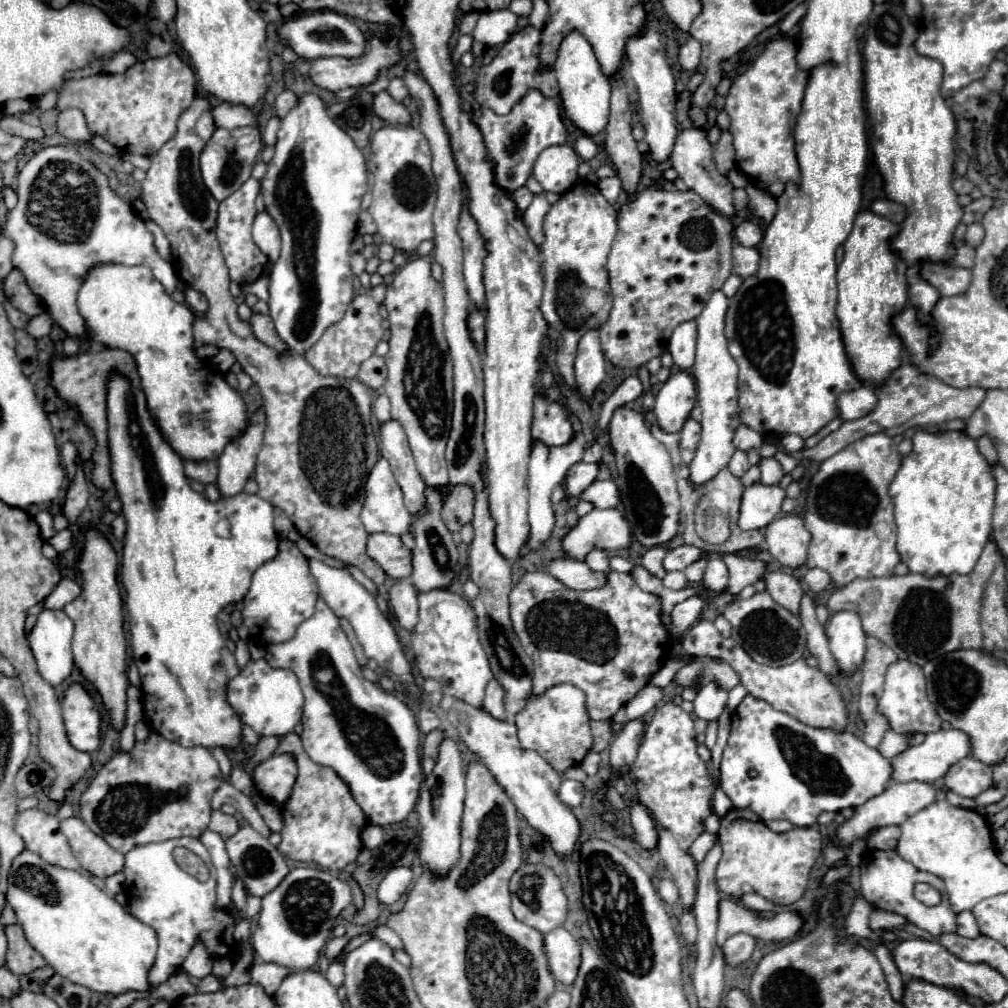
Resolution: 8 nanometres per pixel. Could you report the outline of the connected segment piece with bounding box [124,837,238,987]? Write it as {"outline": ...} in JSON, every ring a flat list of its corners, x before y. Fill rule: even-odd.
{"outline":[[180,837,172,841,152,843,152,845,138,845,126,855,124,865,124,891,128,897,128,911,142,923,150,925,158,935,158,953,156,961,148,971,150,985,164,983,172,973,176,973,184,959,190,955,194,943,202,941,206,951,212,957,232,957,238,949,234,941,234,927,236,919,228,909,216,907,216,869,210,861,208,851,204,845,194,837],[174,847,186,847,194,851,210,869,210,879,200,883,198,879,184,873,172,859]]}

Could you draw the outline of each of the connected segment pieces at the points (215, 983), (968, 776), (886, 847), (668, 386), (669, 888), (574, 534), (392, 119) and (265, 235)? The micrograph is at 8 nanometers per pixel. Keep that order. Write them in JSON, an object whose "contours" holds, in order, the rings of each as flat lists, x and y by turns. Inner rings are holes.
{"contours":[[[204,977,204,981,200,981,200,985,196,987,198,993,214,993,220,989,220,979,218,977]],[[970,755,954,763,944,775,944,787,962,797,978,797,990,785,992,785,992,767,976,761]],[[880,827,870,833,866,839,870,849,882,849,882,851,892,851,896,849,896,841,900,837,900,827]],[[676,371,656,395,654,415,664,431,680,431,696,403,696,381,688,371]],[[662,879,658,885,658,893,664,899,664,903,668,903,668,905,674,905,678,901,678,889,672,879]],[[592,509,562,539,562,547,570,557,584,559,592,549,628,549,632,529,618,509]],[[386,91,374,95,374,113,390,125,410,125,412,121,408,107,394,101]],[[262,211,256,215,252,237,254,237,254,243,260,247,260,251,274,263,276,257,280,255,280,231,268,211]]]}

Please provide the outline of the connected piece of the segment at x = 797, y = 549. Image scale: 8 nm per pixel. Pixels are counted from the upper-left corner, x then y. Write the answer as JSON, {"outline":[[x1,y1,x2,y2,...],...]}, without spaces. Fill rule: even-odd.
{"outline":[[784,515,764,527,764,547,782,567,802,567,810,541,812,535,798,515]]}

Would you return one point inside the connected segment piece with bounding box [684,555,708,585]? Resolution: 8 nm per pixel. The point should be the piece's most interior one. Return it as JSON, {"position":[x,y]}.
{"position":[694,573]}

